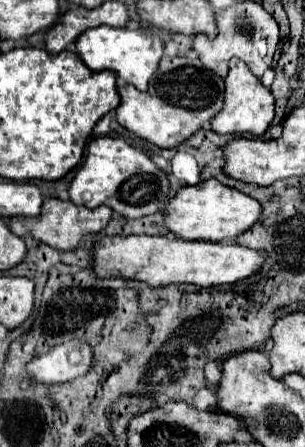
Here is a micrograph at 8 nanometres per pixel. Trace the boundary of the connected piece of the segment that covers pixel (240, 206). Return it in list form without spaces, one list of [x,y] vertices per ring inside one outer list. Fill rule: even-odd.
[[[201,180],[195,186],[183,186],[165,208],[165,228],[183,240],[221,242],[231,240],[259,220],[259,202],[255,198],[223,186],[217,180]]]

